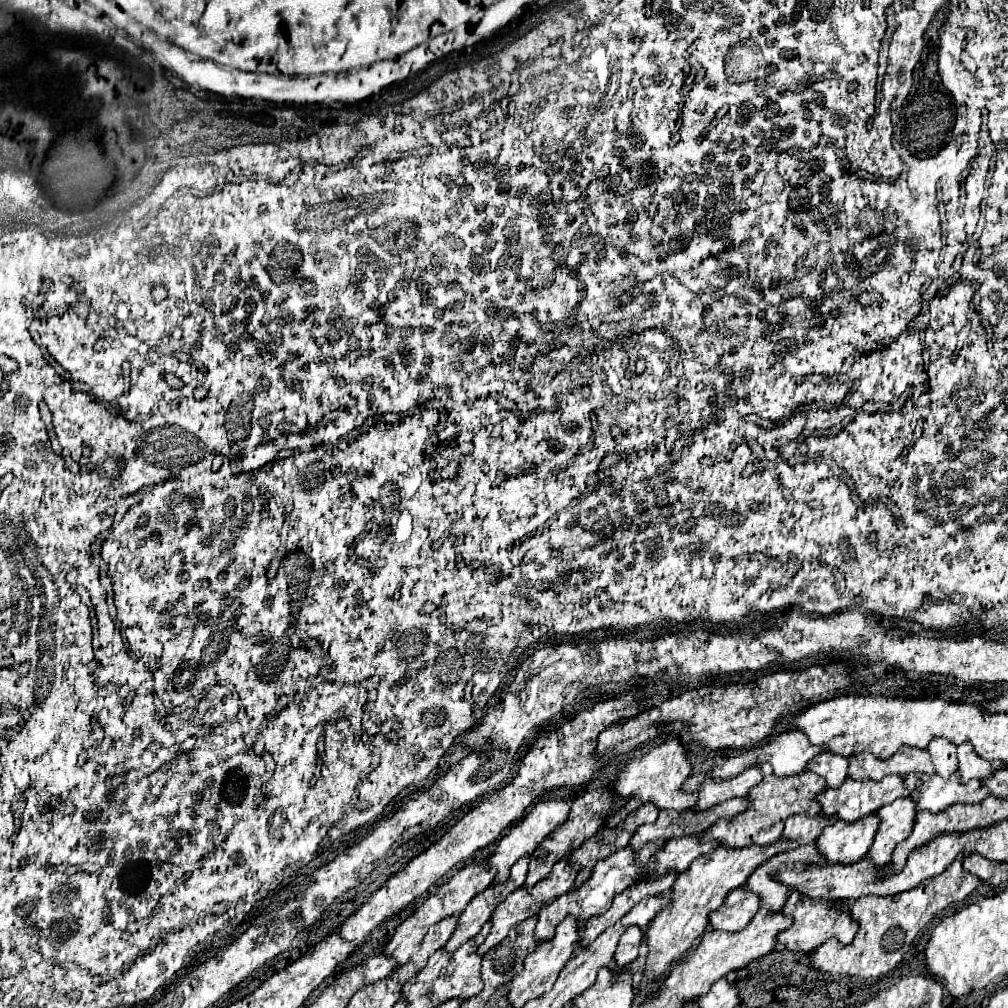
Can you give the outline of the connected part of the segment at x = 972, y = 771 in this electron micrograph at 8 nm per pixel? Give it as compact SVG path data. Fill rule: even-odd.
M968 742L958 746L958 758L960 758L960 766L958 772L962 774L962 782L968 782L972 778L988 778L994 772L998 772L1000 768L1004 768L1004 764L1000 762L988 762L984 758L980 758L972 746L968 746Z

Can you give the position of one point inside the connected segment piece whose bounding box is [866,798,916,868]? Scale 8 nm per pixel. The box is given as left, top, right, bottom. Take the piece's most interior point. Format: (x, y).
(897, 818)

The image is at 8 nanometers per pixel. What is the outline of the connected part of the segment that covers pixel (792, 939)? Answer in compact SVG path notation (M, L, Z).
M796 890L790 894L790 898L782 910L790 918L794 918L794 924L784 934L780 934L778 942L784 944L788 950L794 950L794 952L796 950L812 952L830 938L838 938L842 944L848 944L854 940L854 936L858 932L858 922L852 918L850 908L834 908L834 906L830 906L828 900L808 898L806 894L796 894Z

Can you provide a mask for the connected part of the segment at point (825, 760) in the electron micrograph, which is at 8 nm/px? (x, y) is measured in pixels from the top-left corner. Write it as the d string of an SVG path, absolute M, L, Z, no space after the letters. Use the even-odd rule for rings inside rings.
M824 752L824 754L818 754L816 758L812 758L808 762L806 770L812 770L818 776L822 776L828 782L828 788L838 788L848 776L848 762L850 762L850 758L846 758L846 756Z

